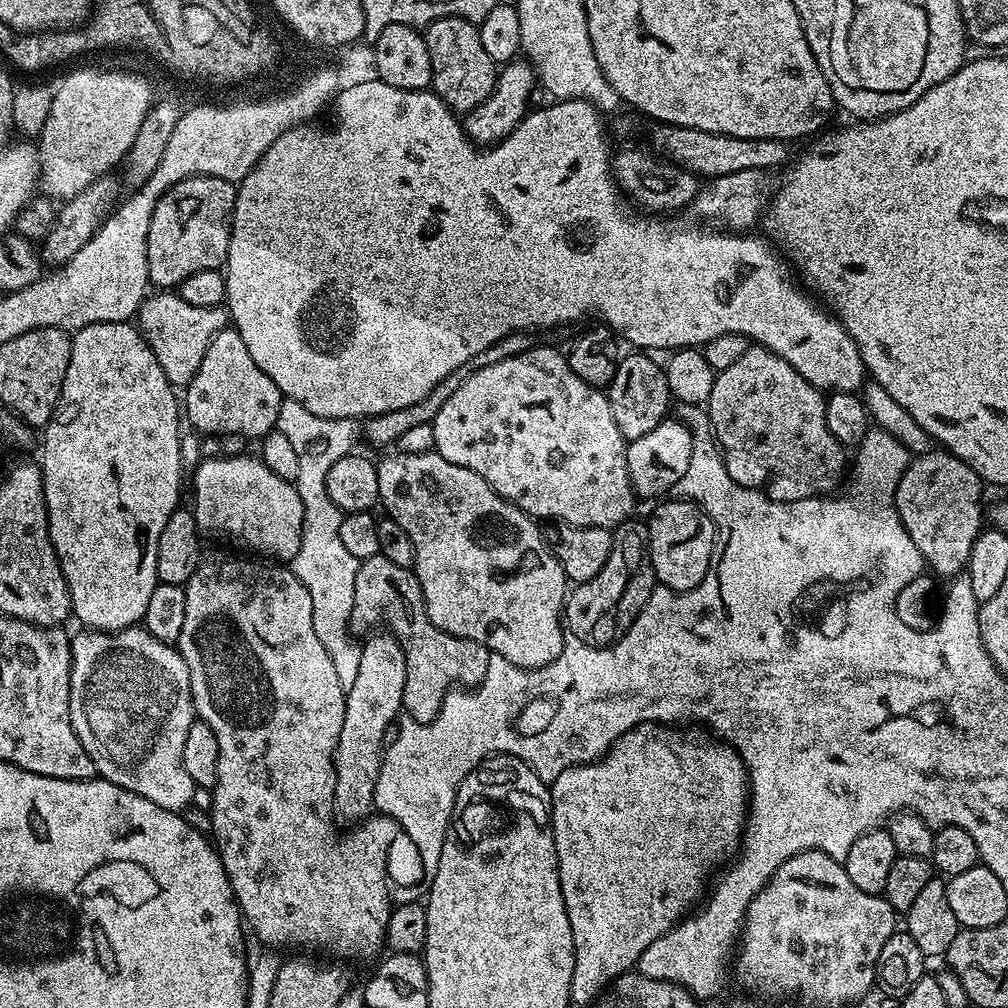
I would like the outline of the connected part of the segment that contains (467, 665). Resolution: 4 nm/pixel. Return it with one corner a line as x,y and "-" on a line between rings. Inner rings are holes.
383,554
371,556
360,561
354,578
354,600
352,606
351,627
372,628
386,626
397,640
404,646
406,654
406,686
404,687
403,711
417,722
433,720
442,706
448,692
457,686
479,686
486,674
486,666
490,666
492,653
482,642
474,642
470,638
458,638
454,634
446,634
426,614
426,606
422,598
422,586
418,582
412,568
403,568
390,562

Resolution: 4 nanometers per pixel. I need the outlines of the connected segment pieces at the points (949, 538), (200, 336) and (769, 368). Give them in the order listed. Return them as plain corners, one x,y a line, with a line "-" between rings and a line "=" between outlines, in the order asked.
947,450
913,455
898,482
896,509
907,543
924,555
925,562
937,577
956,578
959,572
961,575
967,569
970,550
982,531
980,487
979,474
=
166,290
145,297
137,312
136,322
141,335
158,358
167,380
174,388
184,388
201,366
210,342
229,325
230,317
223,307
190,306
188,302
183,302
179,293
=
750,346
738,362
715,373
706,411
730,478
742,486
763,492
772,500
804,500
808,496
835,493
840,479
843,476
845,479
850,456
844,453
847,452
845,445
830,434
830,426
826,426
825,399
821,389
806,382
806,378
802,378
786,358
774,354
769,348

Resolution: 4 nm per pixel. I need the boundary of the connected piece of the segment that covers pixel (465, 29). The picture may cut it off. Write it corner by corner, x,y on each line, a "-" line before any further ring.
443,16
427,24
423,33
426,50
430,50
431,91
457,114
469,112
474,106
486,102
496,85
498,66
482,47
479,27
466,18

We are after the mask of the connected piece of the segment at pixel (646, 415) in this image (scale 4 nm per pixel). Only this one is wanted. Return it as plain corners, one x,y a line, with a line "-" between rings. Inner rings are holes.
636,350
623,361
617,363
616,373
606,389
610,402
610,410
614,414
614,422
618,422
618,430
625,441
642,438
642,434
650,434
654,426
658,426
669,415
673,403
670,386
667,385
667,374
659,364
651,360
651,355

